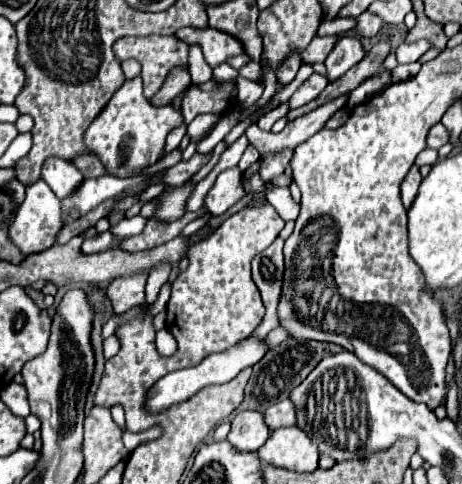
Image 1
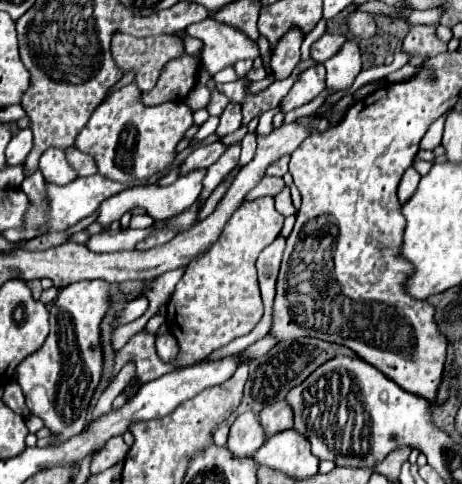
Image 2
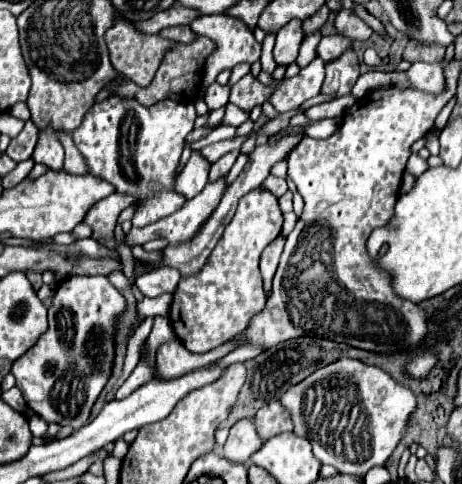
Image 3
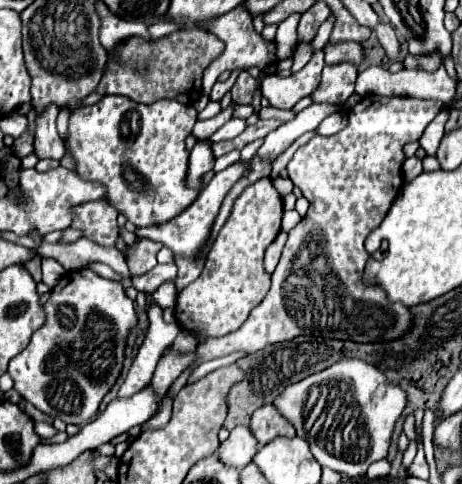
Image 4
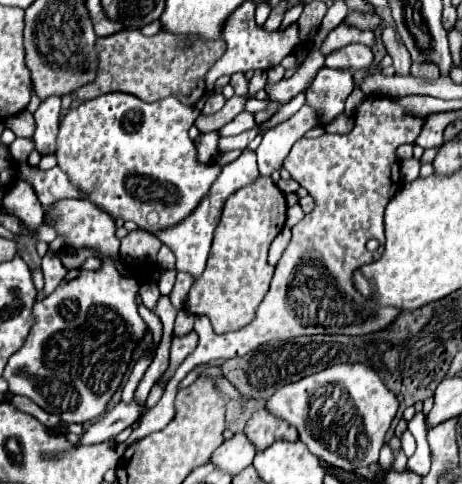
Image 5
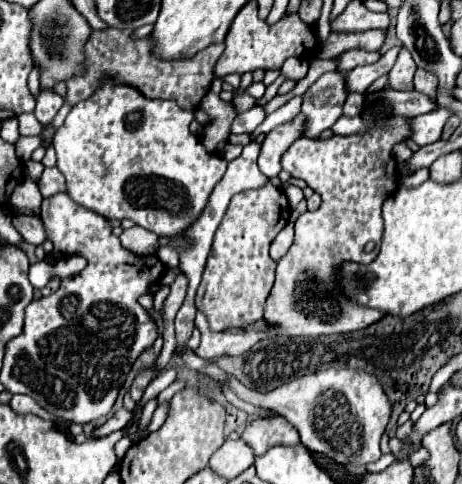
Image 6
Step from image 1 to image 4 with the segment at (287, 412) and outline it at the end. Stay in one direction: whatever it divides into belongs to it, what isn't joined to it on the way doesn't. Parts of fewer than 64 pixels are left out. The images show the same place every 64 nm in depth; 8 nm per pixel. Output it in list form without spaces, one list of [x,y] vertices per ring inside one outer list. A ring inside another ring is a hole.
[[[264,404],[262,408],[258,408],[250,420],[250,430],[252,434],[258,438],[258,444],[264,446],[270,440],[278,438],[278,436],[288,436],[292,438],[296,432],[292,428],[292,424],[280,416],[280,412],[276,410],[274,404]]]

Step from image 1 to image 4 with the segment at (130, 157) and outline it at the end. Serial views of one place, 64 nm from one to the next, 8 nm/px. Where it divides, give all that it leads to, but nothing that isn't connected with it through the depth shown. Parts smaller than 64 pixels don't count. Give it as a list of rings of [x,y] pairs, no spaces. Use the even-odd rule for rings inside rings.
[[[104,96],[98,104],[84,106],[70,116],[70,136],[66,144],[76,160],[76,174],[86,180],[102,182],[108,190],[106,198],[118,208],[118,212],[126,214],[134,226],[162,224],[184,212],[200,194],[200,190],[186,186],[188,152],[184,140],[190,136],[196,116],[198,112],[192,106],[184,106],[172,99],[136,104],[124,96]]]

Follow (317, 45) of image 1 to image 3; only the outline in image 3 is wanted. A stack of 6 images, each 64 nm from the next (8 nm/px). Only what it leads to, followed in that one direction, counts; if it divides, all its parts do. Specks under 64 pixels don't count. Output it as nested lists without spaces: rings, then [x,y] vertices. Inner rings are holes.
[[[338,34],[322,36],[320,44],[316,46],[316,56],[320,56],[324,62],[330,62],[330,60],[336,60],[350,46],[352,46],[352,42],[346,36],[338,36]]]

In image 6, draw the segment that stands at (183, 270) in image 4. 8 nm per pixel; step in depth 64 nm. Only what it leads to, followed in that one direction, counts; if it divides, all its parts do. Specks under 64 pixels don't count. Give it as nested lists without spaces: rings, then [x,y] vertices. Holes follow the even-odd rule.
[[[178,274],[170,287],[170,292],[162,308],[162,318],[164,318],[164,346],[158,356],[158,368],[164,370],[172,358],[172,352],[176,348],[174,340],[174,316],[180,310],[188,289],[188,278],[184,274]]]

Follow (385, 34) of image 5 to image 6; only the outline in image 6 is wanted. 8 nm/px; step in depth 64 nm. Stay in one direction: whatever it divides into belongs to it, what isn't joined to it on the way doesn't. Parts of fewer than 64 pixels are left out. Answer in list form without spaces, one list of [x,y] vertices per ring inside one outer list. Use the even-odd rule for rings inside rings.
[[[400,50],[398,58],[396,58],[396,64],[390,70],[390,82],[388,84],[394,90],[414,90],[414,86],[412,86],[414,70],[416,70],[416,64],[414,64],[410,52],[408,50]]]

